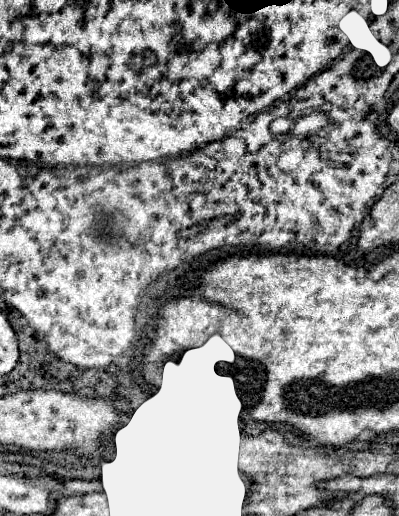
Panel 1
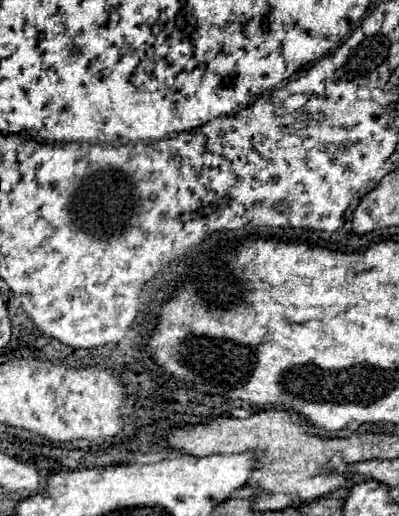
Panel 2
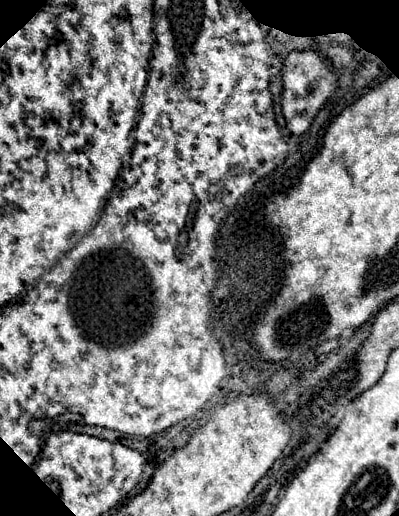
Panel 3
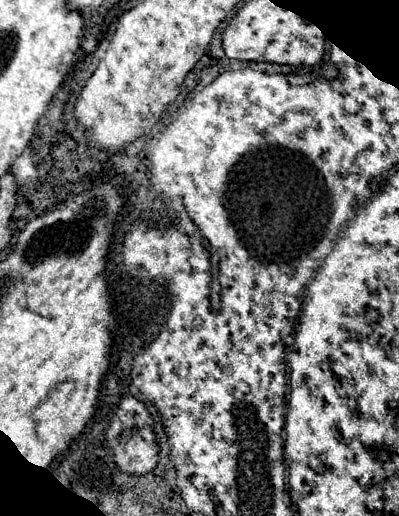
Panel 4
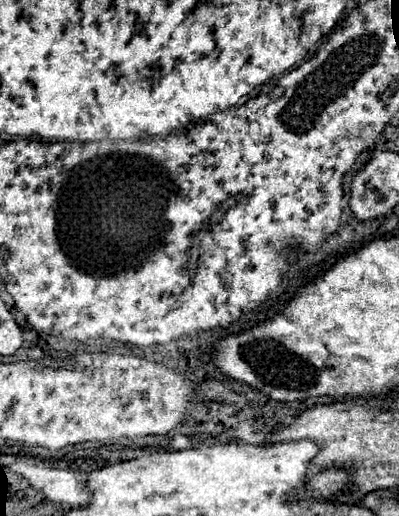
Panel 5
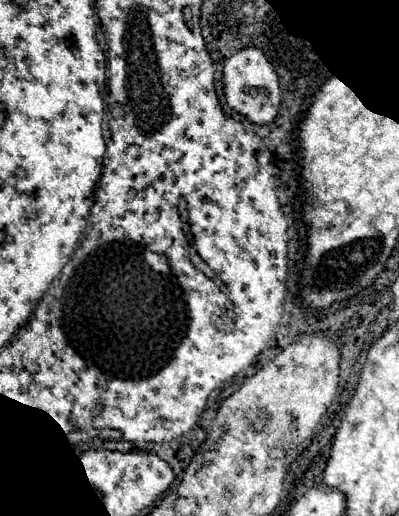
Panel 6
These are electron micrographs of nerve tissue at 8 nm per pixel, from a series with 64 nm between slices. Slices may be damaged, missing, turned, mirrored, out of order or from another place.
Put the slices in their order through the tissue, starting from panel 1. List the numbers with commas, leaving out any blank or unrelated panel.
1, 2, 3, 4, 5, 6

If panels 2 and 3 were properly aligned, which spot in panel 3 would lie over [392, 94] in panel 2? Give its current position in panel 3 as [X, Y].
[231, 15]

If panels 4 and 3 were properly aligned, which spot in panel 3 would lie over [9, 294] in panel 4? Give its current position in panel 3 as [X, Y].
[394, 254]

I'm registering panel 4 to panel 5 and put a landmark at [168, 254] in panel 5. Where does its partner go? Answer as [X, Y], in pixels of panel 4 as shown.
[212, 223]

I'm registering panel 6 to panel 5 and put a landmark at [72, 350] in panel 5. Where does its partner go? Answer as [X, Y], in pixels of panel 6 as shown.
[210, 427]

